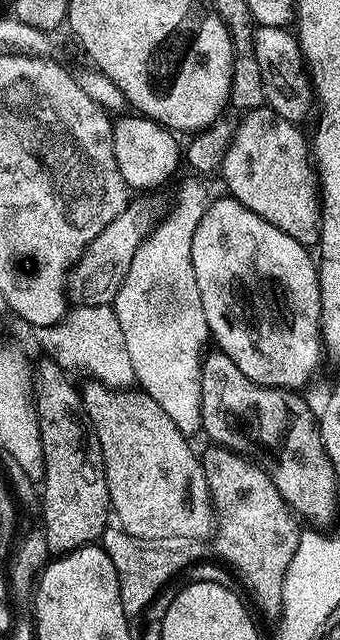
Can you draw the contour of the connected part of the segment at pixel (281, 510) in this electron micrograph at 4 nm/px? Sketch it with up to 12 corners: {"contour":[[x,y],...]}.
{"contour":[[205,462],[219,554],[283,613],[300,519],[262,465]]}

